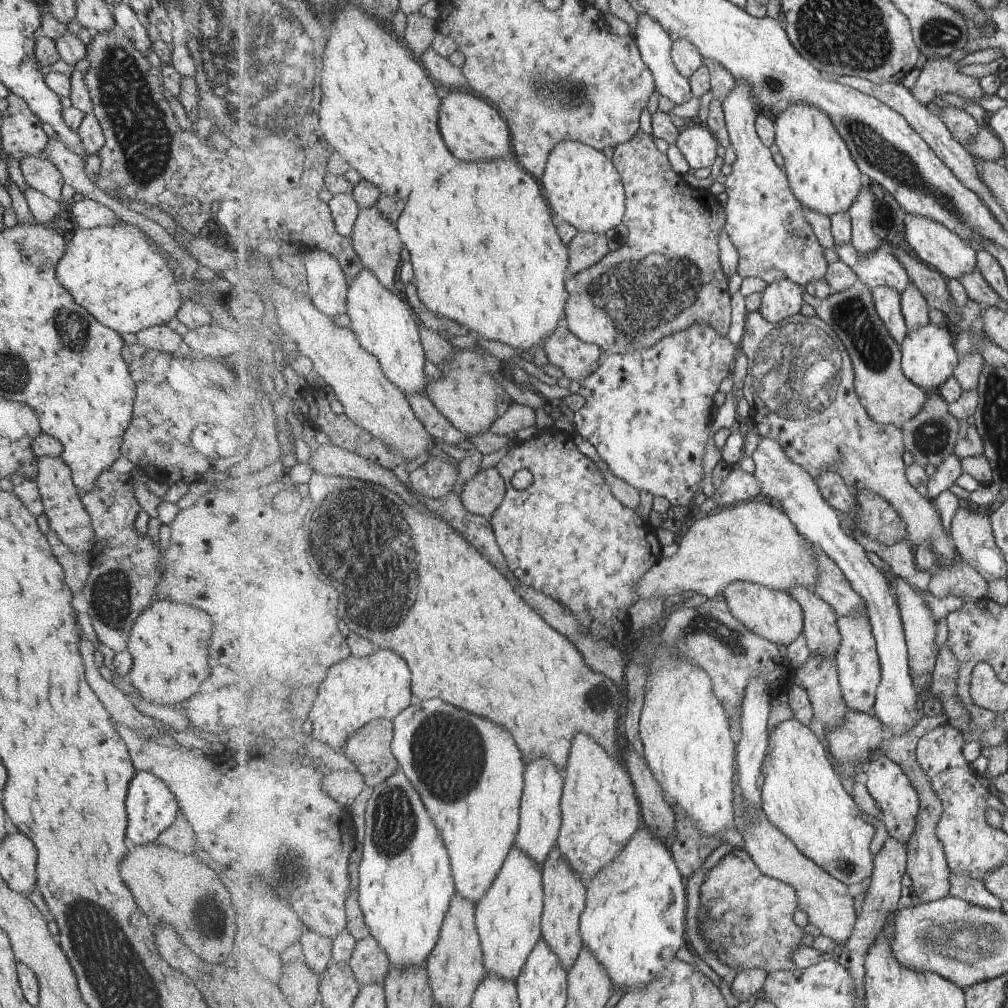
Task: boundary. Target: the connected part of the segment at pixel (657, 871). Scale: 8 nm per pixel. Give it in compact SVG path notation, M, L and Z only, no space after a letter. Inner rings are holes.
M642 826L628 840L626 847L593 880L589 881L588 900L580 920L584 946L589 947L604 964L614 985L626 986L626 991L644 987L663 976L675 959L677 950L686 945L687 886L679 865L675 862L670 843L656 837L647 826Z

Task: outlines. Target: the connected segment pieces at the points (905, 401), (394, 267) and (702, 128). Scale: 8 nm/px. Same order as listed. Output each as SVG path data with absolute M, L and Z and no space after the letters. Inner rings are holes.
M868 286L849 288L843 292L833 293L827 300L819 300L805 294L805 300L811 302L817 314L841 336L842 343L852 357L855 376L855 389L861 404L869 416L879 424L893 424L903 430L909 420L913 420L927 402L928 393L921 386L914 384L902 369L902 351L889 334L883 320L876 310L874 295Z
M377 206L367 208L367 210L361 210L351 240L353 241L357 256L363 262L364 269L371 270L385 288L394 290L401 263L403 242L399 238L397 228L393 226L393 222L389 218L385 218Z
M693 122L682 130L677 146L686 159L691 171L710 167L719 150L719 142L705 124Z

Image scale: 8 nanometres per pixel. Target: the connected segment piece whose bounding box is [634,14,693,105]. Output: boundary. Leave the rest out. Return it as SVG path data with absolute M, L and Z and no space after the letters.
M639 14L634 36L643 61L653 72L656 91L676 105L691 100L693 92L690 80L672 62L674 42L667 30L650 15Z

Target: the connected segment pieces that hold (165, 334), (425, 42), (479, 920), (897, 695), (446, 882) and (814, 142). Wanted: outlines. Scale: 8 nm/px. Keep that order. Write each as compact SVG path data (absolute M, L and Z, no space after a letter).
M166 325L151 326L135 334L137 343L143 348L163 352L181 358L191 356L189 348L184 344L182 336L175 334Z
M420 13L409 14L408 24L403 41L408 49L421 58L421 56L434 44L438 36L435 20Z
M515 844L505 859L504 867L476 906L476 925L489 973L516 980L531 951L542 938L543 914L543 866Z
M760 434L760 442L750 458L754 464L753 476L761 486L763 495L778 499L782 510L796 525L799 533L809 542L823 548L829 556L843 570L855 592L866 604L873 634L877 640L877 650L882 666L882 682L876 695L874 707L876 717L891 728L894 734L901 736L915 728L924 718L921 698L916 692L912 678L904 621L900 612L898 598L893 594L890 583L867 556L865 548L856 542L851 535L841 528L839 513L831 507L822 496L818 483L811 478L811 474L788 458L783 445L773 438L765 438Z
M401 768L372 790L371 800L367 804L367 836L362 843L361 860L357 869L360 876L360 903L366 923L372 935L388 952L391 966L425 964L436 947L442 924L449 912L456 891L456 880L442 832L436 822L433 822L421 793Z
M793 104L776 117L776 145L784 159L784 172L797 200L829 218L850 212L867 182L848 144L829 114L811 104Z

